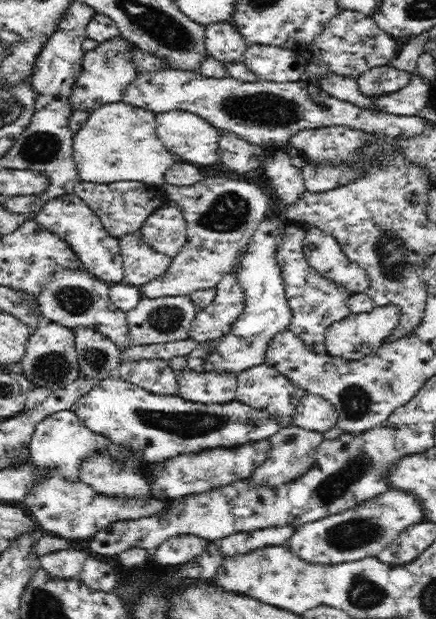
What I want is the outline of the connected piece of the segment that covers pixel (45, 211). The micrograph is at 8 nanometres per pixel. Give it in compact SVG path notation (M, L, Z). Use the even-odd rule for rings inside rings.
M66 193L66 195L46 201L42 209L38 210L32 218L38 225L48 228L51 232L58 234L62 240L66 240L66 243L78 255L83 268L97 279L109 284L123 281L121 241L108 234L101 219L92 211L88 202L78 197L76 193Z

